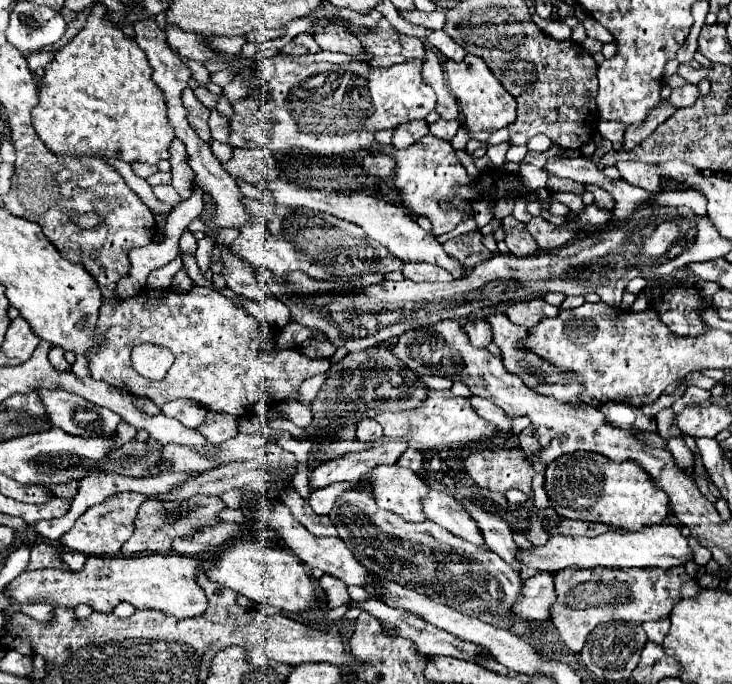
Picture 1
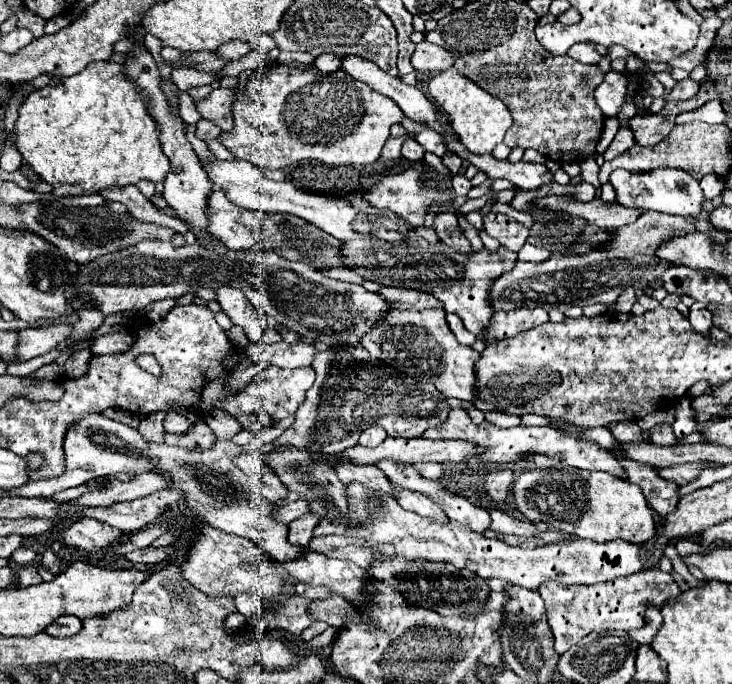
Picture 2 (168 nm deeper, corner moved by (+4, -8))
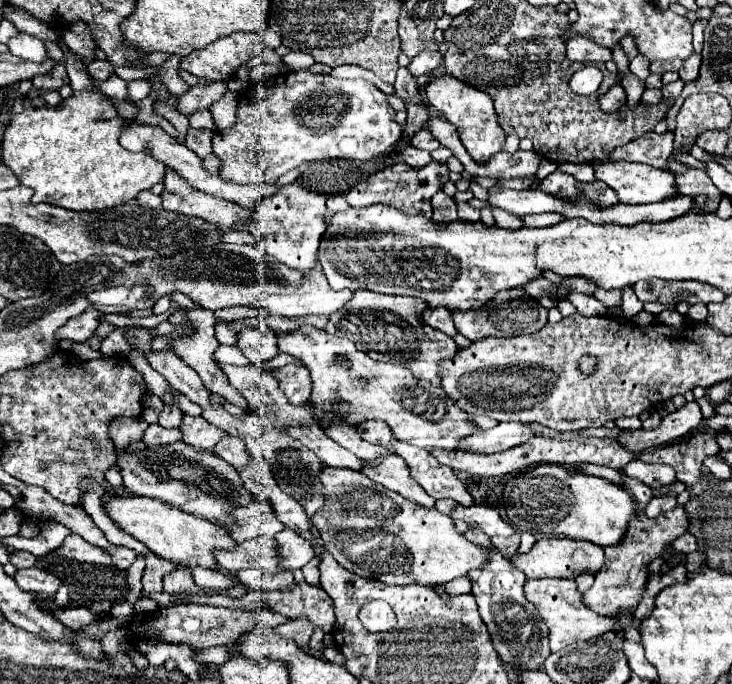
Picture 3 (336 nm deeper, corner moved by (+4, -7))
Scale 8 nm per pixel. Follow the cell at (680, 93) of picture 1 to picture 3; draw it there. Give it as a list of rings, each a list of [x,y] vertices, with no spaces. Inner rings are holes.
[[[691,53],[691,57],[687,57],[683,61],[683,67],[679,69],[679,75],[685,83],[693,81],[695,77],[699,77],[699,65],[701,65],[701,53]]]

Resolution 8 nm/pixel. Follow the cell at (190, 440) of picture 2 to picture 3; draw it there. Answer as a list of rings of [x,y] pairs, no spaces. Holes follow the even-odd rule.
[[[149,425],[145,435],[143,435],[143,443],[147,447],[151,445],[167,445],[167,443],[175,443],[181,439],[181,431],[179,429],[165,429],[161,425]]]

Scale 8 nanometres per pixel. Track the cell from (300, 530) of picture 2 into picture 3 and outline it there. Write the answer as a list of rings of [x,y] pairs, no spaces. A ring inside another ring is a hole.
[[[283,529],[281,533],[275,535],[277,541],[277,551],[279,551],[279,567],[285,571],[295,571],[295,569],[303,569],[313,557],[313,547],[307,539],[299,537],[295,531],[291,529]]]

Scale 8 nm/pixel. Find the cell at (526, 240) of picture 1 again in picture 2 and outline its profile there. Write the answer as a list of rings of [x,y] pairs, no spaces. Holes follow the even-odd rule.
[[[489,212],[485,218],[485,232],[489,236],[493,236],[495,240],[499,240],[501,246],[507,246],[507,250],[515,250],[519,252],[525,238],[529,236],[529,230],[523,228],[519,222],[507,218],[505,214],[493,214]]]

